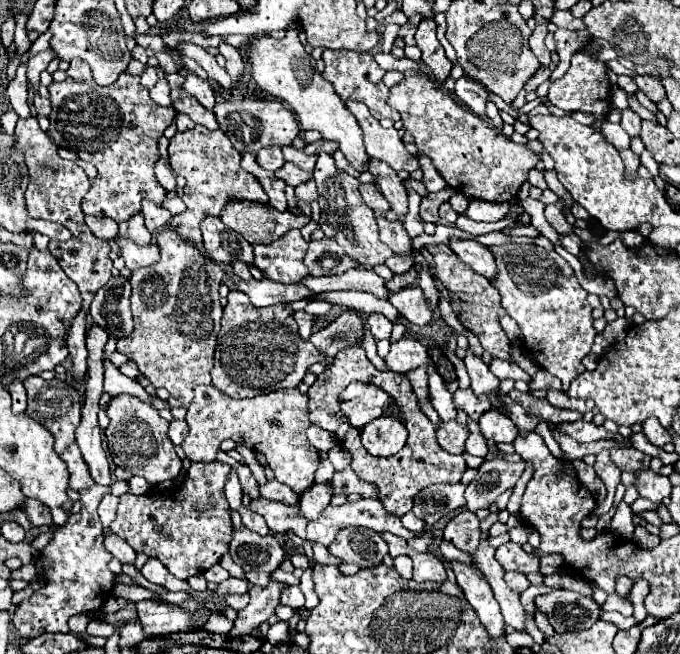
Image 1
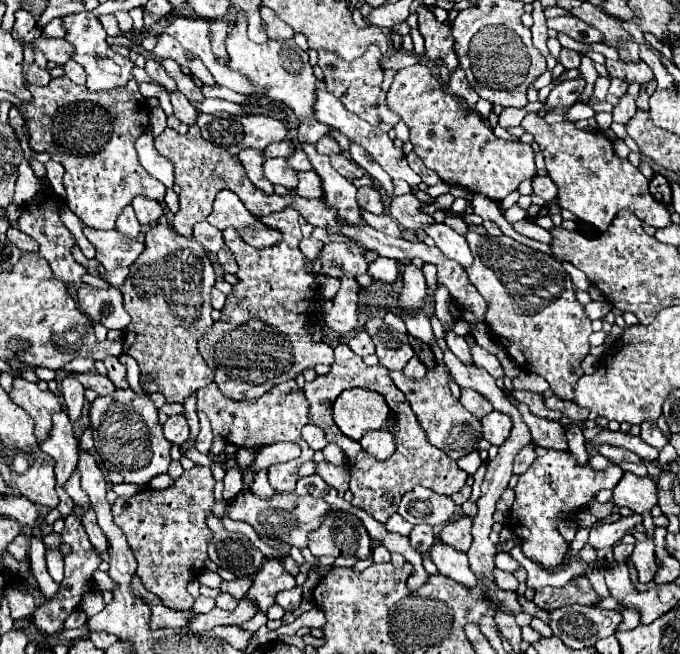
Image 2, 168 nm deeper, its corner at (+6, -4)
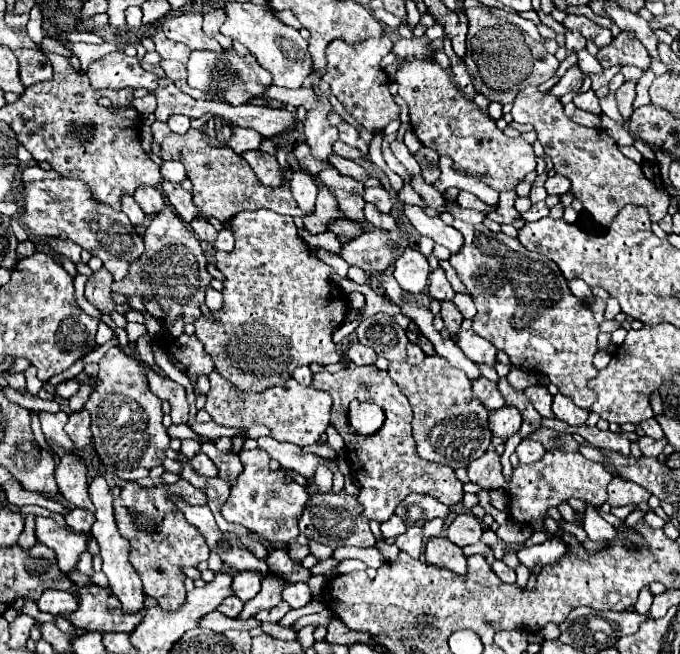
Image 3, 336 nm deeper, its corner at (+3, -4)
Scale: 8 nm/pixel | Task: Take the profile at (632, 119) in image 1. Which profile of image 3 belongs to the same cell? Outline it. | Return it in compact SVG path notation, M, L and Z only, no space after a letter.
M626 80L618 90L616 90L616 100L618 100L618 110L624 120L630 118L632 114L632 102L636 96L636 80Z

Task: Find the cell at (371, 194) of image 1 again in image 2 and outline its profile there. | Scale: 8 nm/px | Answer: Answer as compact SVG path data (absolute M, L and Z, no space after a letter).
M361 186L357 190L357 202L363 210L369 210L371 214L383 214L383 202L379 192L373 186Z

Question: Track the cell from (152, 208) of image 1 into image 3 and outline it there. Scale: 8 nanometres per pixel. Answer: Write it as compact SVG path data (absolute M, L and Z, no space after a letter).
M140 186L140 188L136 188L134 198L136 198L136 202L140 204L140 208L144 210L146 216L156 216L166 206L162 190L156 188L156 186Z

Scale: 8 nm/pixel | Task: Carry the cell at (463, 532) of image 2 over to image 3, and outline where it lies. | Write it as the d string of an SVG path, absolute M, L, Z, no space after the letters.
M458 514L450 522L450 526L446 530L446 536L454 544L458 544L462 548L462 546L478 542L480 536L482 536L482 532L484 532L484 524L476 516L472 516L472 514Z

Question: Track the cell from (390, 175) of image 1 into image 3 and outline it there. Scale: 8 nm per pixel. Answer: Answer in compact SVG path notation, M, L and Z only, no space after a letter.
M338 124L338 132L340 132L340 140L342 142L346 142L346 144L350 144L350 146L354 146L354 148L358 148L364 156L368 156L368 144L360 138L360 134L350 126L350 124Z

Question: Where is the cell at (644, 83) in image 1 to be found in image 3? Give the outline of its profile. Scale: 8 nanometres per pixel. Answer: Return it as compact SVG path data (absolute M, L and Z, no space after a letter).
M622 30L618 36L614 36L608 46L598 50L596 58L600 60L602 68L612 68L622 64L632 64L642 70L650 68L650 56L646 48L630 30Z

